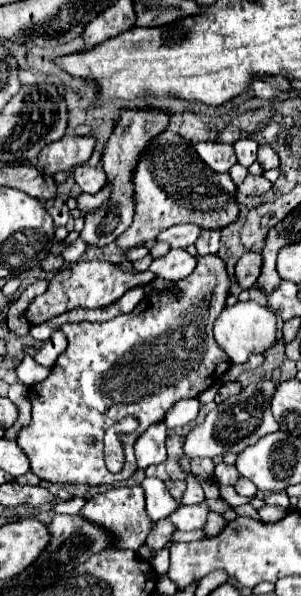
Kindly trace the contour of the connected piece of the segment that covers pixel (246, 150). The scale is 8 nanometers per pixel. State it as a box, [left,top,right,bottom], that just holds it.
[233,140,259,166]

